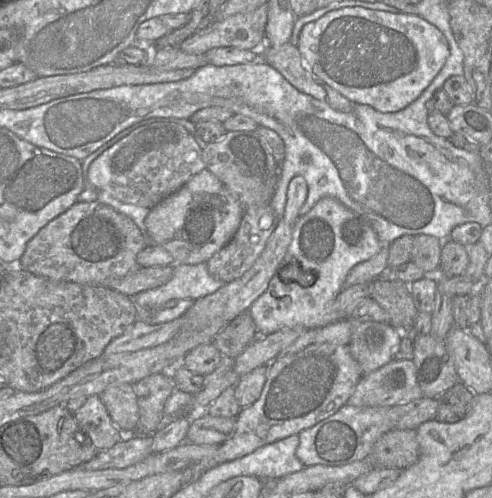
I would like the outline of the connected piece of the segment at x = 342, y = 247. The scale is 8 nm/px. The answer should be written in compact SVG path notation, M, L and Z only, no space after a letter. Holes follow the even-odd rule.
M331 197L320 199L307 214L300 216L296 221L292 240L282 262L270 280L266 291L253 302L248 310L258 334L266 336L287 328L311 330L338 321L338 313L333 310L333 304L343 289L347 274L357 264L374 257L383 245L388 244L381 244L373 228L340 201ZM293 261L299 265L299 279L306 283L312 282L312 285L302 286L299 282L285 282L281 279L281 271Z

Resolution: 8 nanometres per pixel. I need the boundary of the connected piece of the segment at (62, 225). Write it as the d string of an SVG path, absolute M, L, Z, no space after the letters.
M97 200L78 202L47 223L29 240L16 265L52 281L104 287L111 280L122 278L137 270L137 255L147 244L148 239L126 215Z

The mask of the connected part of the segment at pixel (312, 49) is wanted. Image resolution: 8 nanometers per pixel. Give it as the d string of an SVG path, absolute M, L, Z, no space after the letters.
M363 7L331 11L306 24L298 49L309 69L353 104L397 112L413 103L445 64L450 49L443 33L418 14Z

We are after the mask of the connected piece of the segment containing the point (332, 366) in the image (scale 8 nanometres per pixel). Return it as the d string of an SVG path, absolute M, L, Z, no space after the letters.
M313 344L296 353L278 356L269 365L260 397L237 415L232 436L218 446L212 458L185 469L188 482L215 465L243 457L291 435L299 435L330 417L347 404L363 375L348 345Z

